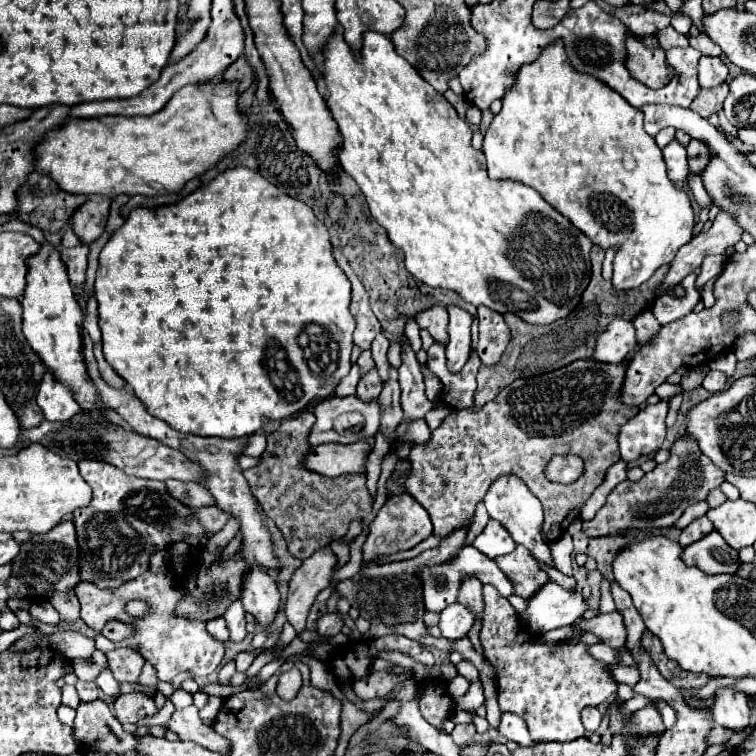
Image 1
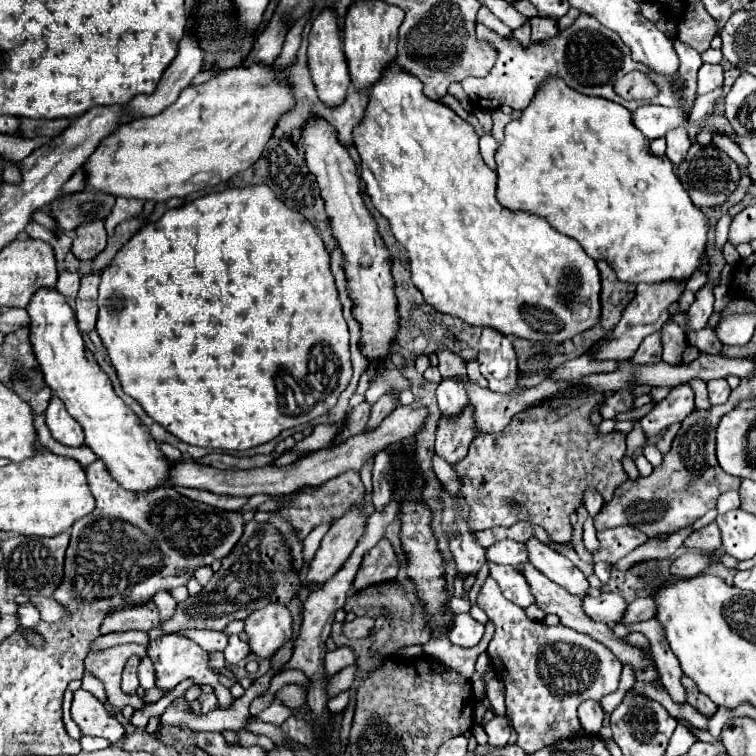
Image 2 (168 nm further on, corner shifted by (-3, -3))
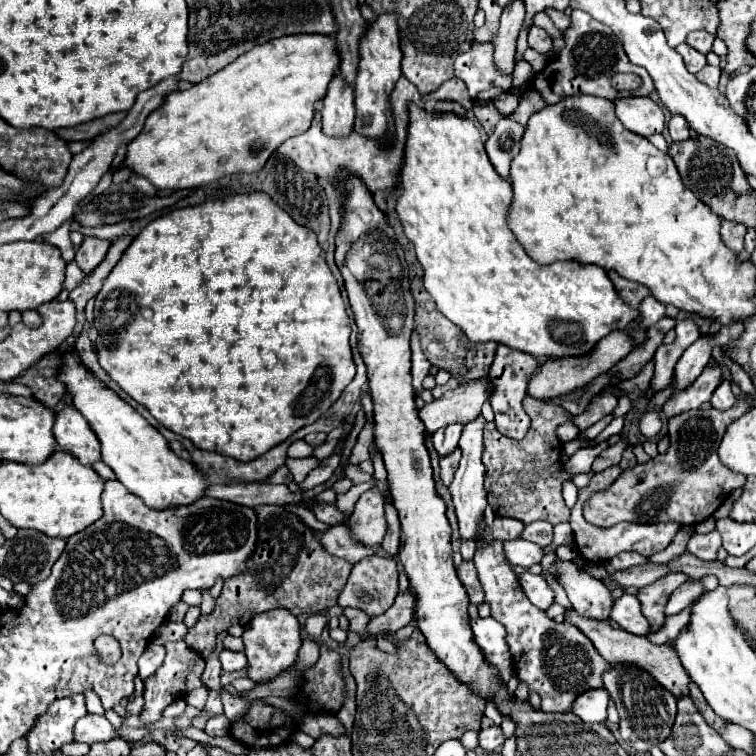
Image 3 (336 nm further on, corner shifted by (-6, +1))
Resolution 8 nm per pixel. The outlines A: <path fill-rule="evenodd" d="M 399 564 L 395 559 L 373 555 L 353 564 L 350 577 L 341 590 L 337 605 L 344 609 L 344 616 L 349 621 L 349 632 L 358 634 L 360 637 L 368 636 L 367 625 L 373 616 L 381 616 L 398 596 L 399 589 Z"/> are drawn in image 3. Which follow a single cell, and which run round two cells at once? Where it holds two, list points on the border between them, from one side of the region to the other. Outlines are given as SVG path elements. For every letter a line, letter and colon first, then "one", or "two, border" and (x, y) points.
A: two, border (344, 609), (346, 607), (361, 609), (370, 617)

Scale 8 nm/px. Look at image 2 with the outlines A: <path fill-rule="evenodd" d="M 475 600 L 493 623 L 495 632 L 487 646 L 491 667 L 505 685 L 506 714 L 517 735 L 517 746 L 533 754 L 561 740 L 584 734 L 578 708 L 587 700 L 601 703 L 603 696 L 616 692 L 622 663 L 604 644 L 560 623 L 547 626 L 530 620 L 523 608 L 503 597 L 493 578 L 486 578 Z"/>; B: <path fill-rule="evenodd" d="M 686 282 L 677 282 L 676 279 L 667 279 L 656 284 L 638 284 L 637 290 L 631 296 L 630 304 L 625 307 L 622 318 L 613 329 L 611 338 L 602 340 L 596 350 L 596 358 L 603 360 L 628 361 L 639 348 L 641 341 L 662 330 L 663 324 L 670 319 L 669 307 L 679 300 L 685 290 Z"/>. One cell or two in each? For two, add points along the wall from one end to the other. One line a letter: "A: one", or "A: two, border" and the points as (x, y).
A: one
B: one

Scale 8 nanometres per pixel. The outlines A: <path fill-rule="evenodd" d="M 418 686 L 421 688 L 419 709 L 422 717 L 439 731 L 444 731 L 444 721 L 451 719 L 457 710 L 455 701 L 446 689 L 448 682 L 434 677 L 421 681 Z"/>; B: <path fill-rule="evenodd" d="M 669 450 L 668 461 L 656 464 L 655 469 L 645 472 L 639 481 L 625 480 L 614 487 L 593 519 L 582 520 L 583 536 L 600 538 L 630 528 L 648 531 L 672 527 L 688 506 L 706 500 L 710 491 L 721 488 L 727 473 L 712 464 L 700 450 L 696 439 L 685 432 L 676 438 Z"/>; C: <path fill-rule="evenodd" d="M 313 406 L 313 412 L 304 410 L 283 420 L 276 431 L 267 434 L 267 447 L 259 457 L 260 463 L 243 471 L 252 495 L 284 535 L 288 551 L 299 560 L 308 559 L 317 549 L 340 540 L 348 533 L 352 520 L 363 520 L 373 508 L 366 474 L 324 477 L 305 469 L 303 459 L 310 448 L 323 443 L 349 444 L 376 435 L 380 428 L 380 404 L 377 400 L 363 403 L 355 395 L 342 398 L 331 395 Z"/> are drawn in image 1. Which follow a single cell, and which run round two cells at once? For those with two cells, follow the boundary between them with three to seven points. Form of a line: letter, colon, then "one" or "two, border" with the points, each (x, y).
A: one
B: one
C: two, border (313, 412), (315, 421), (307, 435), (307, 443), (311, 447)

